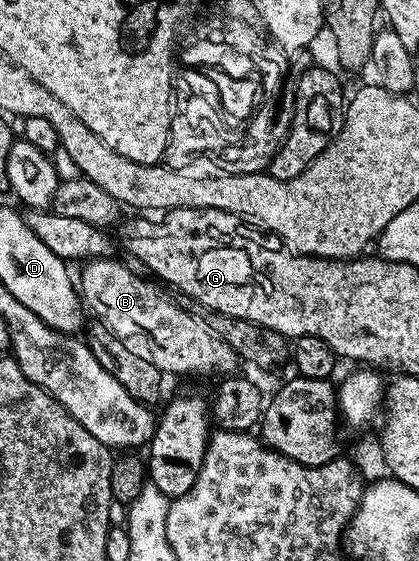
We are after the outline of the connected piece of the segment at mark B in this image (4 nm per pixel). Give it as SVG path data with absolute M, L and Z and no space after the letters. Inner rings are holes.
M114 256L91 258L83 265L86 267L82 270L82 282L80 278L80 298L97 321L105 324L116 337L123 338L130 349L152 360L163 375L214 373L230 376L237 371L234 369L240 366L238 354L228 348L220 336L212 333L199 318L184 312L157 281L141 278L116 259Z

